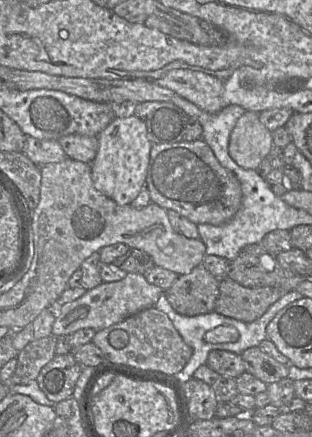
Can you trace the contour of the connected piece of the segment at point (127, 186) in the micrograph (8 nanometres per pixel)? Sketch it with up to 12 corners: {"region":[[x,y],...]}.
{"region":[[123,110],[98,135],[94,187],[131,205],[152,143]]}

